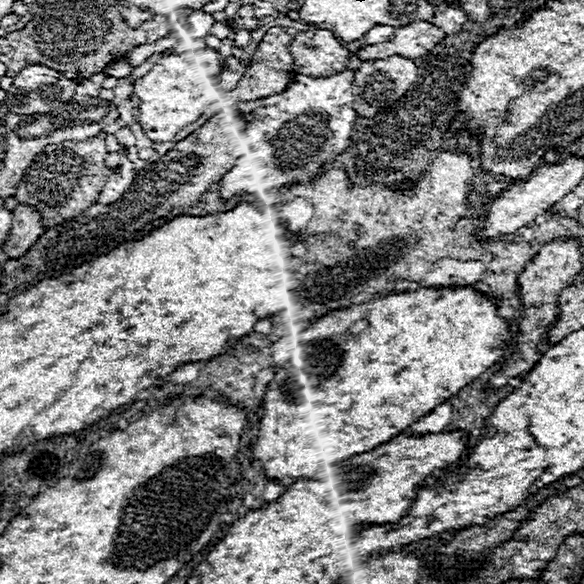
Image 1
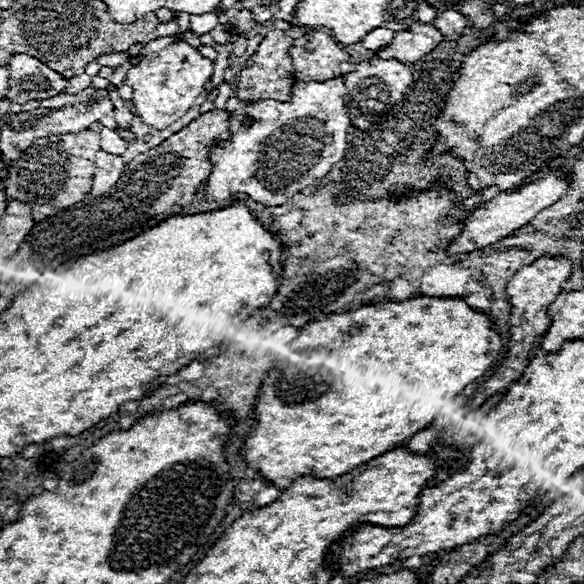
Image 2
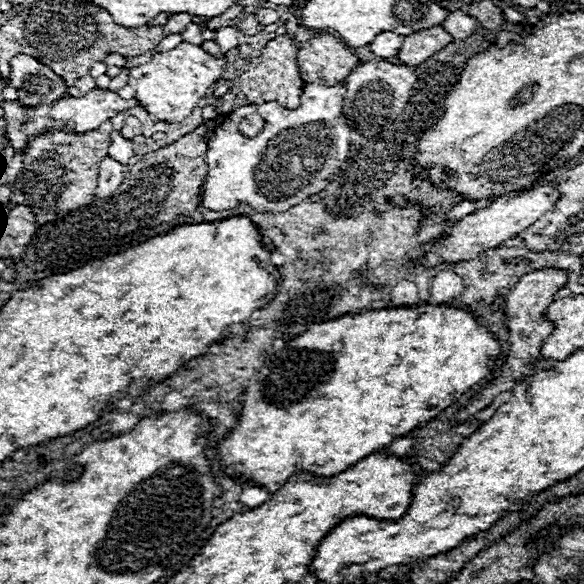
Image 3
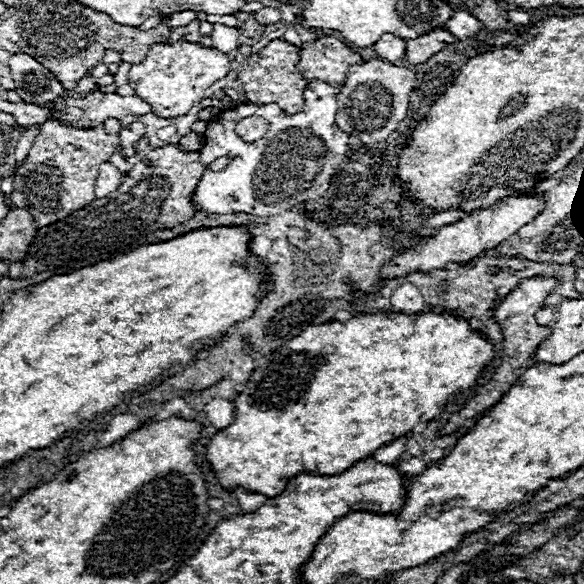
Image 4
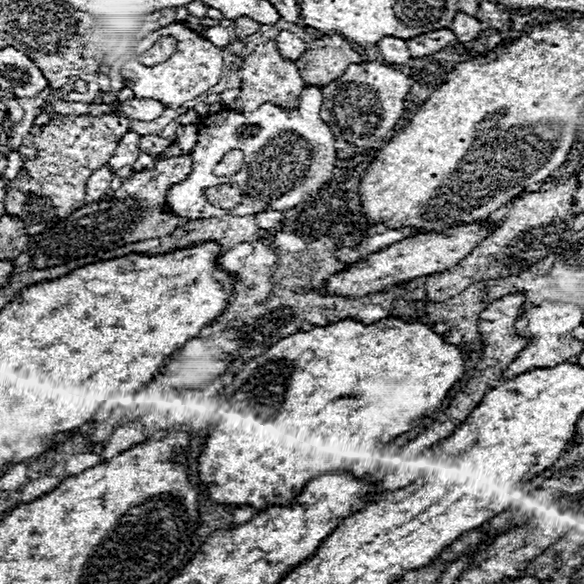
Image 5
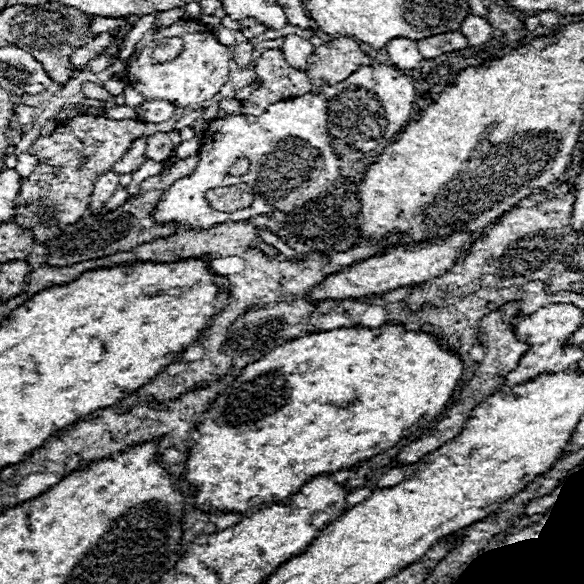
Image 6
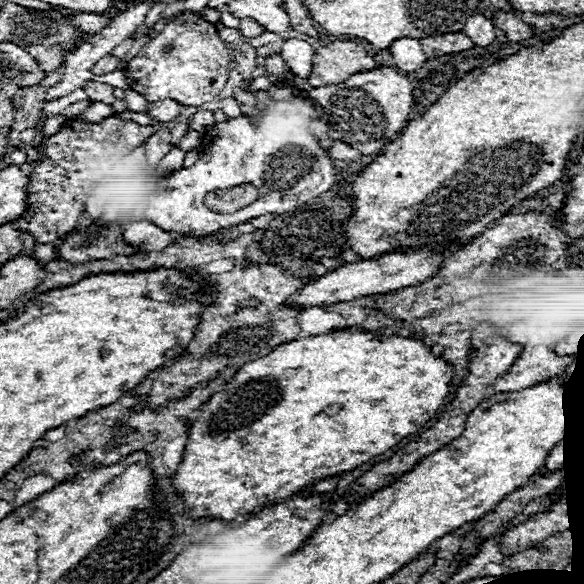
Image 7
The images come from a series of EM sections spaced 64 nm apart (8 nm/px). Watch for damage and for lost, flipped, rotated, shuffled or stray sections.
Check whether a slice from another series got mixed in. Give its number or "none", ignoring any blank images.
none

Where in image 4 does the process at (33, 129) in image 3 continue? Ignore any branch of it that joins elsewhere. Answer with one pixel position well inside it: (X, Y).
(80, 113)

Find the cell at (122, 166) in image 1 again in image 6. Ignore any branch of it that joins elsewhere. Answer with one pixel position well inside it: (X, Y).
(107, 185)

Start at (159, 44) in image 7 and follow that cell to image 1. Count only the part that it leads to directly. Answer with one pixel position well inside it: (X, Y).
(174, 93)

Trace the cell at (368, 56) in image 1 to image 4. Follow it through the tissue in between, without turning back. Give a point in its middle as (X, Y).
(427, 46)

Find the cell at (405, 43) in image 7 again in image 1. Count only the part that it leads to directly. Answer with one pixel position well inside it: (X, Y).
(378, 34)

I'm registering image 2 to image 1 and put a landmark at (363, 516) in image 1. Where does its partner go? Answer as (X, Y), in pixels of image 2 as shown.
(370, 523)

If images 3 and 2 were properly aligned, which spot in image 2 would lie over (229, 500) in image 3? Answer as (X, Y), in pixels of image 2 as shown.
(234, 502)

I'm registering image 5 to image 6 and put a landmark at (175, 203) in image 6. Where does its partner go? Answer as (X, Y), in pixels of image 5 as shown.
(169, 201)

